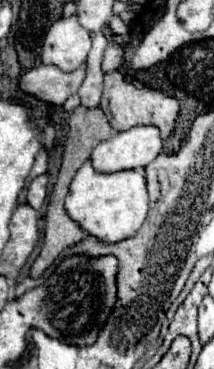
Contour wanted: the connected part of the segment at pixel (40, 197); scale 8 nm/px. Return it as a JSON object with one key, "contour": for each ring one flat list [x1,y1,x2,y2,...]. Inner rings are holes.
{"contour":[[40,175,36,177,30,187,28,187,28,195,26,195,26,203,32,209,40,209,44,199,46,199,46,187,48,187,48,175]]}

